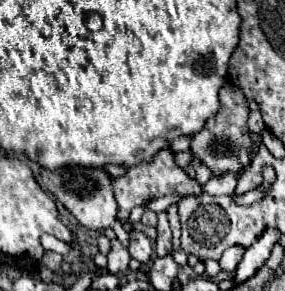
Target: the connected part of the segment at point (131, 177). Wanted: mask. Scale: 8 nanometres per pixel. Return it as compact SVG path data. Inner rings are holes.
M161 150L157 152L155 160L151 164L139 164L129 168L123 176L111 178L113 190L115 190L115 200L117 200L117 218L121 222L127 222L129 214L134 207L140 206L147 202L149 198L159 198L170 194L179 194L179 196L187 196L187 194L201 194L201 184L191 178L183 168L179 168L175 164L175 152L173 150Z

